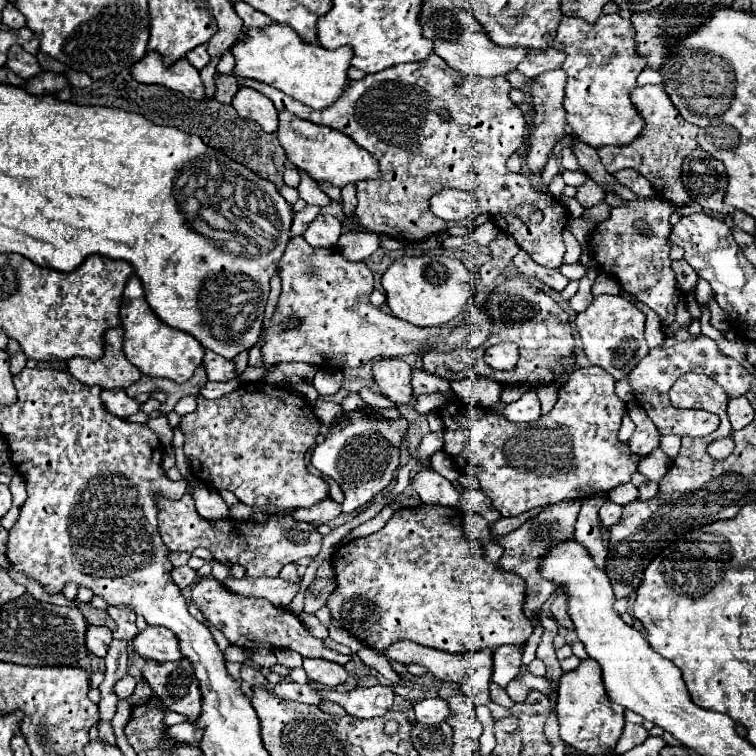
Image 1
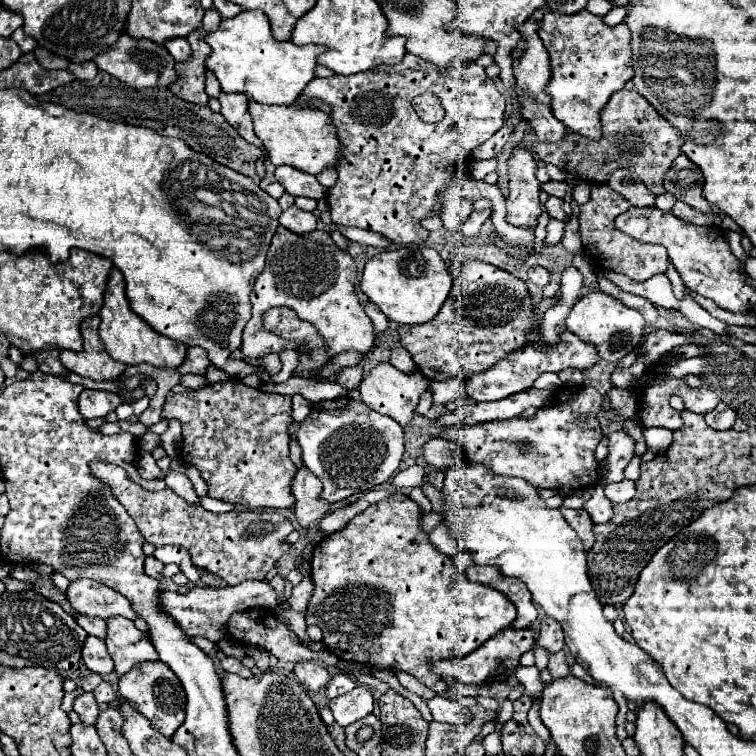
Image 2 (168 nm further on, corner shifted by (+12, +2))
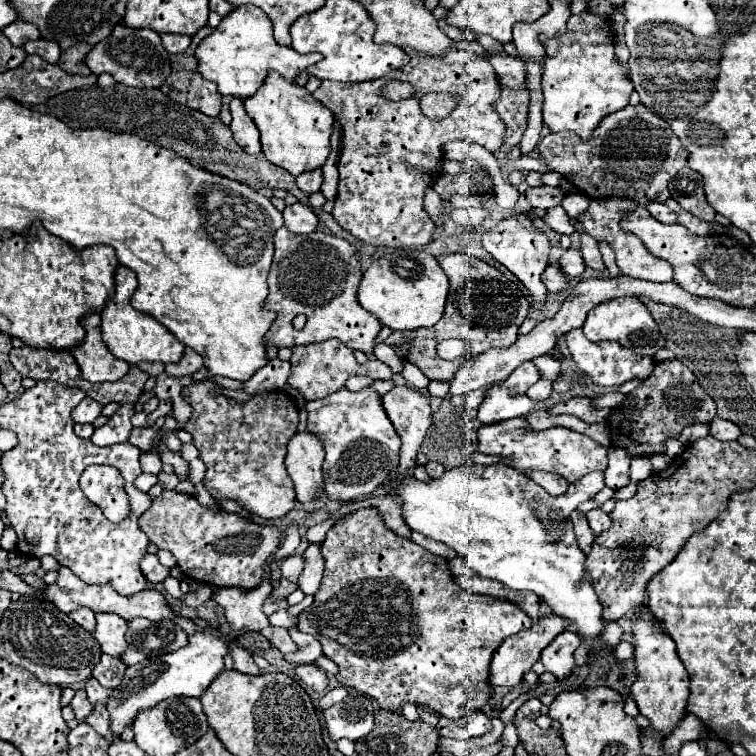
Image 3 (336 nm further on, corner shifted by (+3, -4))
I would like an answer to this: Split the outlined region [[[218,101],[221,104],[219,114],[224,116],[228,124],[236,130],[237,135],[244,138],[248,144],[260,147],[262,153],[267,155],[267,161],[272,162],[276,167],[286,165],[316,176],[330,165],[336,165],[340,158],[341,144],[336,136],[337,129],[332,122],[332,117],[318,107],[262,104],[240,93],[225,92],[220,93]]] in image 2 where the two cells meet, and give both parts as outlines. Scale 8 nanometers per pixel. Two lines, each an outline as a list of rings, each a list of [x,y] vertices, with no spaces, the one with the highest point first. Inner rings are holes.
[[[221,92],[218,101],[221,104],[219,114],[224,116],[228,124],[236,130],[237,135],[244,138],[248,144],[260,147],[264,154],[263,144],[253,130],[252,117],[248,113],[249,97],[240,93]]]
[[[249,99],[248,113],[252,117],[253,130],[263,144],[267,161],[274,166],[286,165],[316,176],[339,160],[341,144],[336,136],[337,129],[332,117],[318,107],[262,104]]]

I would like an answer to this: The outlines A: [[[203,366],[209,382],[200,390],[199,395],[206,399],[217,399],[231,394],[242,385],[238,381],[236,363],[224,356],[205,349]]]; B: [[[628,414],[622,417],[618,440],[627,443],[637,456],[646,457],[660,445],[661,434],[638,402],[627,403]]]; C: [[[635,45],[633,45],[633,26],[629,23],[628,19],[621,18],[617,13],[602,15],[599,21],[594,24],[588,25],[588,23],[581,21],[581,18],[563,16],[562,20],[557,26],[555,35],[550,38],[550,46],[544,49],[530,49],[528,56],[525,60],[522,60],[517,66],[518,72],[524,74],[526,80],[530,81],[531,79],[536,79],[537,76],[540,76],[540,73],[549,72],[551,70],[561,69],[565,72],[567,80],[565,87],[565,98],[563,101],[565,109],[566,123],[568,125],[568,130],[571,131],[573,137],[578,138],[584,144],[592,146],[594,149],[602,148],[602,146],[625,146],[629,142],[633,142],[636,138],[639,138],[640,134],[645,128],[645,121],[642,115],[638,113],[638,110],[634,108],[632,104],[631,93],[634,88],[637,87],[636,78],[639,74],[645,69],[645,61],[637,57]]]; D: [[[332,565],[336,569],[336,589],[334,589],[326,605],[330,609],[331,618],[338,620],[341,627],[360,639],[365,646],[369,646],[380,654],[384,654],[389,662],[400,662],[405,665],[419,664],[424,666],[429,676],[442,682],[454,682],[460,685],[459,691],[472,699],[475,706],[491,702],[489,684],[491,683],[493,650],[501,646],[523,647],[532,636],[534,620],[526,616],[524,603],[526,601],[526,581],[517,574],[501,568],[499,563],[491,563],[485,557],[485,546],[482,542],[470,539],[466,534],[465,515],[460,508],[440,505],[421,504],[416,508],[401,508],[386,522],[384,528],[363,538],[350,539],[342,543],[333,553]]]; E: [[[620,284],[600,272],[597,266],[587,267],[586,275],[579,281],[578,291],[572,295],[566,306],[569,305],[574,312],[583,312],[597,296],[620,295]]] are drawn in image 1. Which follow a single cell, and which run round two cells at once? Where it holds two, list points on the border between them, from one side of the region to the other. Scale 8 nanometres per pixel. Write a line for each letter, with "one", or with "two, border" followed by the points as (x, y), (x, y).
A: two, border (236, 379), (222, 381), (209, 381)
B: two, border (628, 414), (635, 425), (627, 443)
C: two, border (550, 47), (559, 49), (565, 55), (560, 66), (561, 68)
D: two, border (379, 651), (400, 639), (409, 639), (450, 652), (479, 649), (492, 651)
E: two, border (600, 272), (595, 277), (590, 289), (594, 297)

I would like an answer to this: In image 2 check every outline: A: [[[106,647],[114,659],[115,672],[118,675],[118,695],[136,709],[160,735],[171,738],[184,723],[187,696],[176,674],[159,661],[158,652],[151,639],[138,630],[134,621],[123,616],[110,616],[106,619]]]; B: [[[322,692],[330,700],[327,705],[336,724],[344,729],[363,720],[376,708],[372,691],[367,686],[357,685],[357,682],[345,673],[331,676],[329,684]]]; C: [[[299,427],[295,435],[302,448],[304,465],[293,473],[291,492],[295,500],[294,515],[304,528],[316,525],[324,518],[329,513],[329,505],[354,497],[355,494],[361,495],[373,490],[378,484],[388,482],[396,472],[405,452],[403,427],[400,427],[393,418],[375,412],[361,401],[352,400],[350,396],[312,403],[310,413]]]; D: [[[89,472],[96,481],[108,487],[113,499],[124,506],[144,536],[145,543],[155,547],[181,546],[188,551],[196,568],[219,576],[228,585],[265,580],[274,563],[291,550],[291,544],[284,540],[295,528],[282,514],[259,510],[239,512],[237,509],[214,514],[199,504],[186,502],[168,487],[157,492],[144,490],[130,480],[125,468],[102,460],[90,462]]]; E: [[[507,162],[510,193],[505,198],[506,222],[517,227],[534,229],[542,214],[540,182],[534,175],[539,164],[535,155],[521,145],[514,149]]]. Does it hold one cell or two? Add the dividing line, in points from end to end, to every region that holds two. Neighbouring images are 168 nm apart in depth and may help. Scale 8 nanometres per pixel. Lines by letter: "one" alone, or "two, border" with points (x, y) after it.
A: two, border (158, 661), (140, 661), (120, 679)
B: two, border (357, 685), (343, 693), (330, 700)
C: two, border (303, 465), (321, 481), (320, 495), (329, 504)
D: one
E: one

